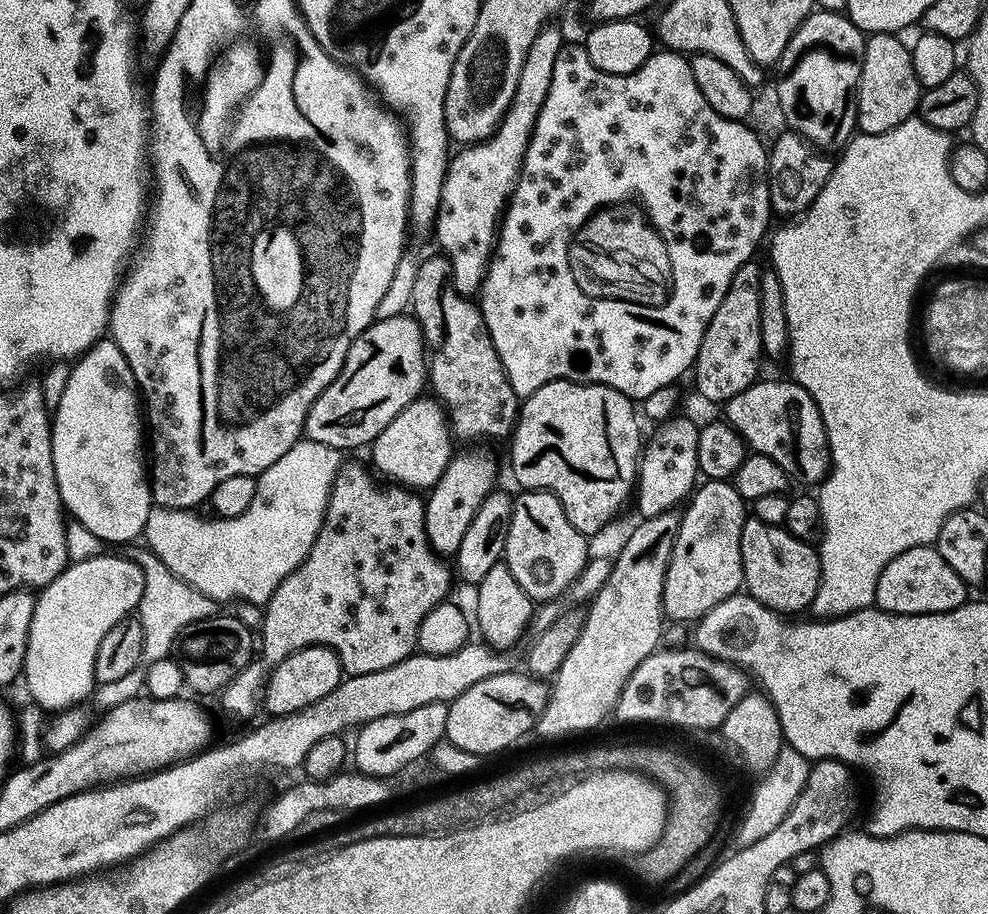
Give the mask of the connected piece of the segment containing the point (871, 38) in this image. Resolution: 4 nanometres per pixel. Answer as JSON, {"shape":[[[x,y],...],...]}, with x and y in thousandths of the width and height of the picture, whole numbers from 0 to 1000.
{"shape":[[[884,35],[874,45],[870,90],[866,94],[866,138],[873,147],[893,147],[924,130],[931,117],[933,97],[925,81],[923,54],[901,35]]]}

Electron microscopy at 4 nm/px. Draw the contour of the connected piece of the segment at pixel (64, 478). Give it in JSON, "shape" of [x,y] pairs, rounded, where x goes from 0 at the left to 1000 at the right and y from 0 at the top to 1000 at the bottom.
{"shape":[[[102,370],[80,391],[72,399],[70,409],[70,418],[63,430],[63,435],[55,454],[52,456],[53,465],[53,500],[55,501],[55,519],[59,527],[59,536],[61,537],[61,547],[65,550],[66,557],[71,561],[72,568],[76,572],[82,573],[89,581],[89,585],[96,586],[98,592],[105,593],[110,591],[113,595],[119,597],[129,596],[131,593],[137,592],[143,585],[148,575],[152,560],[156,555],[154,546],[154,531],[152,528],[152,516],[148,511],[148,468],[144,463],[144,434],[138,423],[138,415],[132,405],[132,396],[128,396],[128,392],[123,387],[123,383],[111,370]]]}

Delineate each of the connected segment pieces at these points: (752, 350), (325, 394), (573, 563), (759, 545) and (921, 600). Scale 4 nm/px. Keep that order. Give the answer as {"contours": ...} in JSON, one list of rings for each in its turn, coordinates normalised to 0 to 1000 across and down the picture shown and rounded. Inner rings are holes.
{"contours":[[[[760,283],[748,293],[735,317],[735,326],[731,326],[731,335],[723,339],[723,348],[715,357],[715,365],[711,370],[711,379],[706,379],[702,408],[704,407],[704,429],[713,438],[722,438],[726,444],[732,443],[743,431],[751,431],[761,420],[764,420],[769,407],[771,393],[771,365],[769,364],[769,300],[770,290]]],[[[416,344],[382,349],[358,370],[344,408],[314,444],[307,476],[326,484],[326,488],[345,492],[376,487],[415,440],[423,437],[428,425],[431,425],[431,377],[424,351]]],[[[530,536],[521,544],[518,553],[518,566],[516,567],[516,580],[512,584],[512,597],[508,609],[509,616],[513,617],[514,623],[532,646],[532,650],[540,659],[559,659],[578,644],[579,638],[582,637],[591,627],[591,619],[597,612],[595,605],[596,592],[573,567],[573,558],[569,558],[569,549],[560,538],[549,538],[546,536]]],[[[757,567],[751,575],[749,601],[756,651],[790,672],[810,672],[813,665],[821,666],[830,640],[830,605],[819,592],[800,584],[797,577]]],[[[946,598],[922,600],[906,608],[897,619],[897,624],[893,624],[887,642],[886,664],[893,670],[912,670],[914,674],[961,670],[970,663],[974,663],[981,655],[979,647],[981,648],[981,644],[978,642],[975,632],[960,618],[957,611],[953,611],[953,606]]]]}

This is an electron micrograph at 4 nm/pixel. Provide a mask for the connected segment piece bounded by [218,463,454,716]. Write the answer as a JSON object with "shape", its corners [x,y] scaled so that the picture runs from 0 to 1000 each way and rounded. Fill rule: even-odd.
{"shape":[[[349,507],[340,520],[332,558],[314,606],[284,637],[281,646],[277,646],[266,666],[267,706],[264,709],[262,706],[261,720],[247,730],[222,758],[221,766],[233,782],[255,783],[259,775],[261,779],[267,749],[275,732],[307,709],[337,709],[345,732],[352,740],[391,733],[407,724],[422,712],[423,689],[431,672],[454,655],[460,626],[454,614],[441,604],[433,591],[429,574],[430,548],[426,544],[424,547],[418,535],[381,530],[382,522],[369,512],[364,508]]]}

